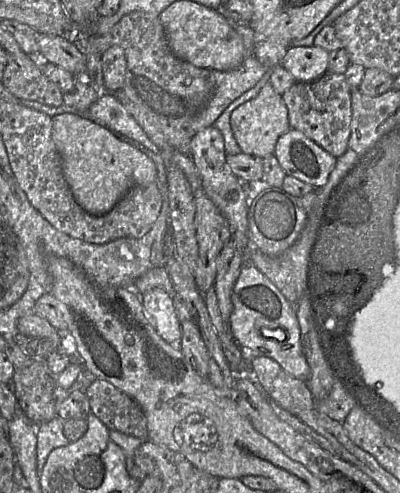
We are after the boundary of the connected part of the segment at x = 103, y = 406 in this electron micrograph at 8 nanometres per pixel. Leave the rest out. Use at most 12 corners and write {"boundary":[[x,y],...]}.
{"boundary":[[111,383],[85,390],[91,412],[111,431],[148,440],[139,404]]}

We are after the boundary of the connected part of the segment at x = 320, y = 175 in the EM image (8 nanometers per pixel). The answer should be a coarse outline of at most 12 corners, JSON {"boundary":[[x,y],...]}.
{"boundary":[[294,128],[274,154],[287,175],[327,184],[336,157]]}

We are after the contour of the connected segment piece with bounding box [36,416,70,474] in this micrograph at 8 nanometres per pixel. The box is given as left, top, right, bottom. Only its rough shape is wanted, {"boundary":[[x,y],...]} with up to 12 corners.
{"boundary":[[55,416],[36,426],[37,471],[49,453],[67,446],[65,420]]}

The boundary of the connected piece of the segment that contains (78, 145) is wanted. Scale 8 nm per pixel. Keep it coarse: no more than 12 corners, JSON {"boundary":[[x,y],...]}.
{"boundary":[[83,116],[53,117],[76,202],[108,213],[158,179],[151,157]]}

